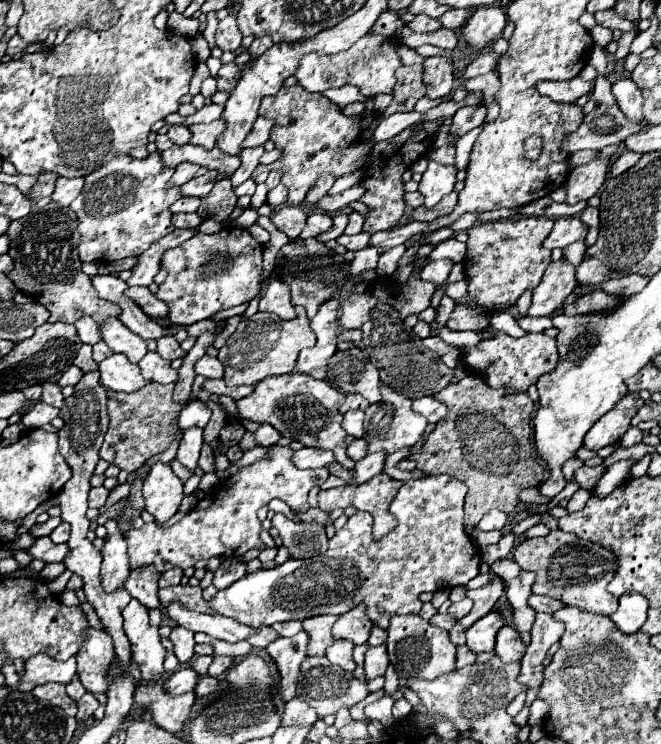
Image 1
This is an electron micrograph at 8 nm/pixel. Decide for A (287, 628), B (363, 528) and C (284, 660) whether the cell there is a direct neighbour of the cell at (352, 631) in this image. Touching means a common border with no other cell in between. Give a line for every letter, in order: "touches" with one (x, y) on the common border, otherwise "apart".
A: apart
B: touches (366, 611)
C: apart

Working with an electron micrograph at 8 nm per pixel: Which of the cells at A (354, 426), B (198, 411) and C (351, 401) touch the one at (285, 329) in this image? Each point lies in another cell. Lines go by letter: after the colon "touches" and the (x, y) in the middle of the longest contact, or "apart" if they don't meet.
A: apart
B: apart
C: apart

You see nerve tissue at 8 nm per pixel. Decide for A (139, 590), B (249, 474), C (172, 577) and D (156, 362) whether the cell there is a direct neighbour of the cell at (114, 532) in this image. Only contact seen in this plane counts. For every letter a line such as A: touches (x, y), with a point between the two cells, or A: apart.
A: touches (126, 578)
B: touches (126, 550)
C: apart
D: apart

